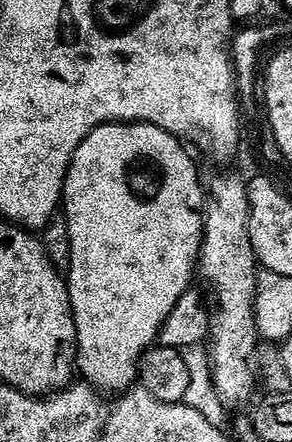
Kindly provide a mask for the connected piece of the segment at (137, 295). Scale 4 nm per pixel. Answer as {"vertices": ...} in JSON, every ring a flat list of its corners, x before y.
{"vertices":[[116,122,102,124,85,137,77,146,71,164,67,168,67,176,63,179,61,212,68,226,68,242,71,247,71,261,65,271,71,313,75,323,75,354,77,372,86,383,100,393,122,394,132,387,137,380,139,359,148,348,156,343,161,322,169,318,169,310,177,303,184,292,192,287,191,275,197,272,199,259,199,243,203,241,203,209,205,207,205,188,199,184,199,172,191,161,191,156,182,148,180,137,173,136,164,128,142,122]]}

